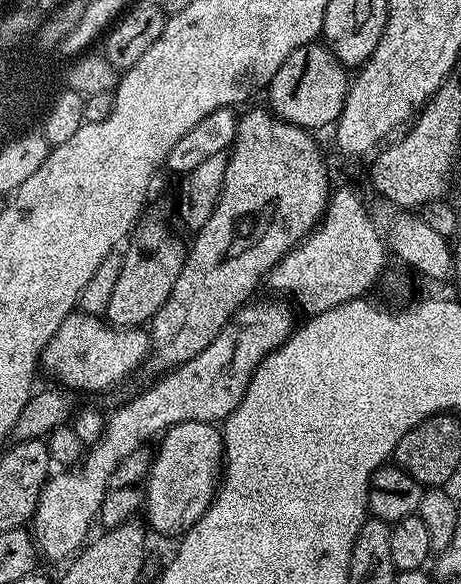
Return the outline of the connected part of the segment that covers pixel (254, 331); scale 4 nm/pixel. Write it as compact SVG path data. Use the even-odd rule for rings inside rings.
M247 303L227 321L216 341L212 341L204 353L155 378L158 380L147 391L140 392L123 407L109 412L100 441L93 443L85 452L80 466L75 465L58 473L62 475L51 474L42 486L32 520L37 554L41 558L43 555L46 559L66 561L82 550L91 538L90 526L95 526L112 473L116 473L116 467L124 461L124 457L141 450L150 438L153 440L184 421L217 424L229 417L236 405L240 405L248 389L248 381L260 361L290 338L296 326L295 312L291 311L273 307L270 303Z

